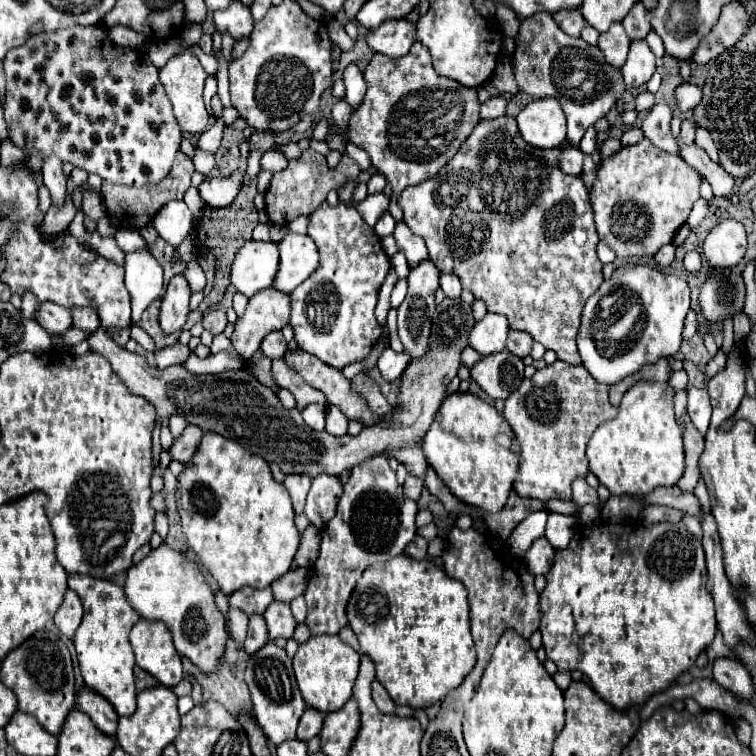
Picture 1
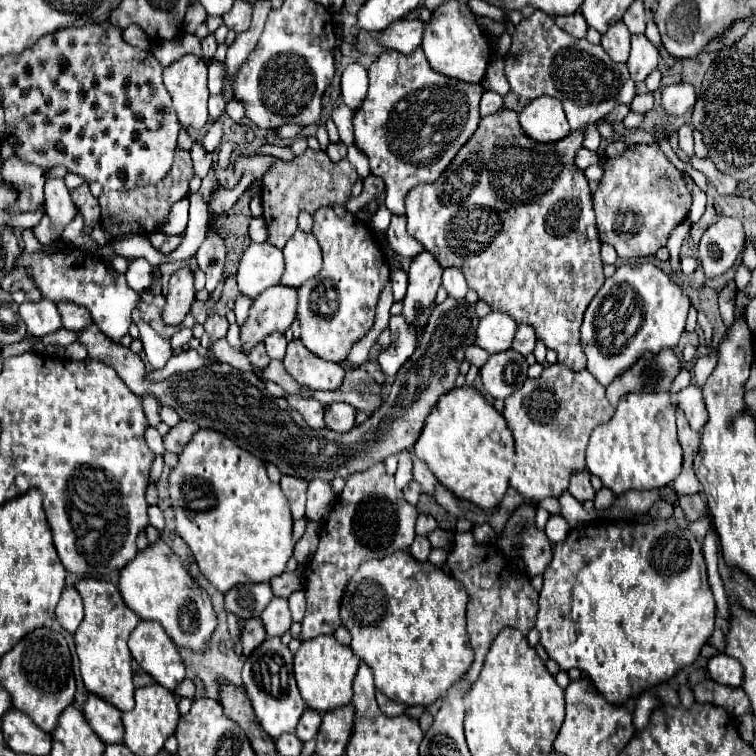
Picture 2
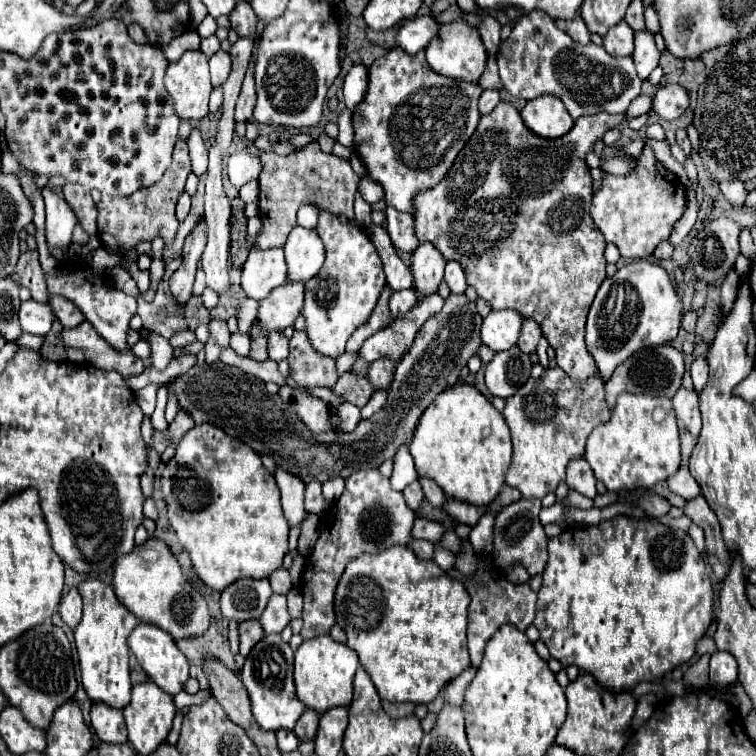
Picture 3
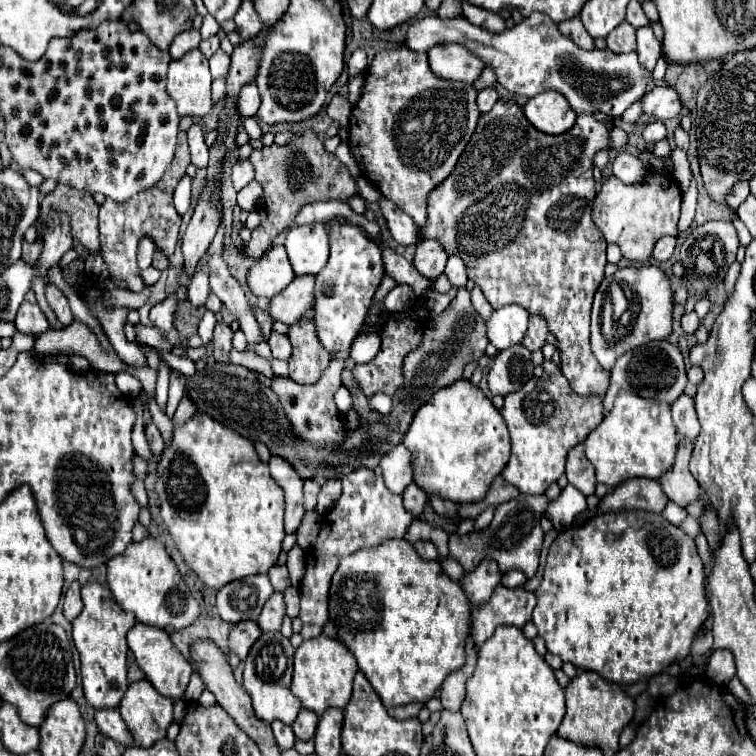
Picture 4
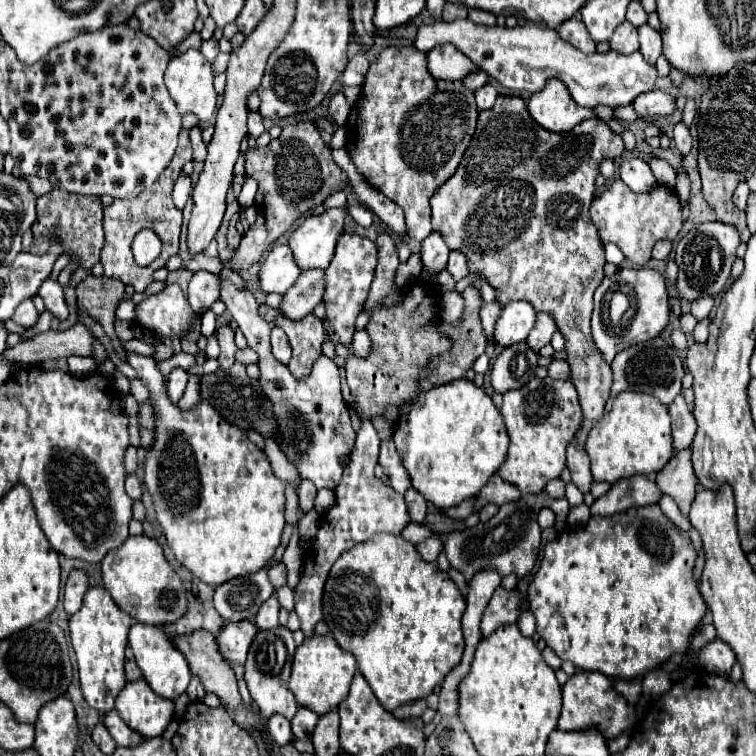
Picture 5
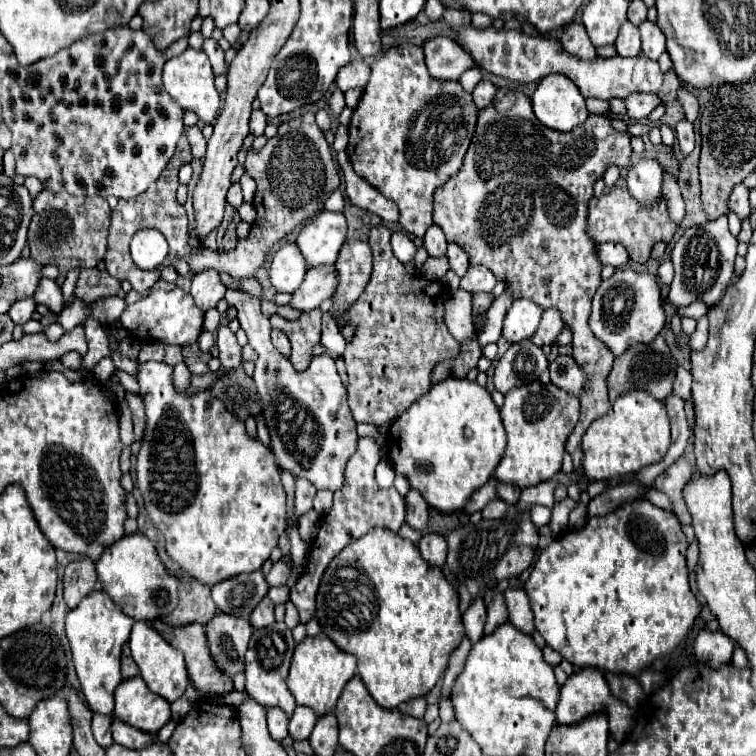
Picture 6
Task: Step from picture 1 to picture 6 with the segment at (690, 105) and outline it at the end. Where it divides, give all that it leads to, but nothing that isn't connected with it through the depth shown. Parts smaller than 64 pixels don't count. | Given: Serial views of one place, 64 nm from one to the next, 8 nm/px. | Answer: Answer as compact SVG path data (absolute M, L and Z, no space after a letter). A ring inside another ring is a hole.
M634 94L630 96L630 100L624 100L624 104L628 108L628 116L640 120L646 118L654 108L664 104L664 100L658 94Z

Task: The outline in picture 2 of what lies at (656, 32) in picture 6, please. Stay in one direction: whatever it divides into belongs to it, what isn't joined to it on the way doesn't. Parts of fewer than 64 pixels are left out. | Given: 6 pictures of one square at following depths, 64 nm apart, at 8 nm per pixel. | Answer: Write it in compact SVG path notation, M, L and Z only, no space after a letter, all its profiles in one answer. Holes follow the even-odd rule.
M632 36L632 50L630 50L630 58L626 62L628 70L630 70L630 78L634 82L644 82L646 76L656 70L660 60L658 50L642 36Z

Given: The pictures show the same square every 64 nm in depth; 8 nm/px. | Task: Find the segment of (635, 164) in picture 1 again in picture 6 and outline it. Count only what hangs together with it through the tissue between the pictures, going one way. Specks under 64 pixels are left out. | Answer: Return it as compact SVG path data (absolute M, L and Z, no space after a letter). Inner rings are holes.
M612 186L600 198L592 198L588 204L588 232L596 244L616 242L626 246L630 260L644 264L650 258L650 250L656 242L670 242L676 234L678 224L668 216L668 206L664 198L656 198L652 204L642 206L636 198L630 196L626 188Z

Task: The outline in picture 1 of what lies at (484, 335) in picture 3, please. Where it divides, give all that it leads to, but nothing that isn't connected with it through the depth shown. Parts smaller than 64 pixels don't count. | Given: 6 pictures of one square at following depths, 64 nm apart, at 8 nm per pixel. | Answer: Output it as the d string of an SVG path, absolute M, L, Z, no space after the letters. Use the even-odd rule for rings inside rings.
M486 314L468 334L468 346L474 348L480 356L490 356L498 350L504 350L508 336L506 318L498 314Z

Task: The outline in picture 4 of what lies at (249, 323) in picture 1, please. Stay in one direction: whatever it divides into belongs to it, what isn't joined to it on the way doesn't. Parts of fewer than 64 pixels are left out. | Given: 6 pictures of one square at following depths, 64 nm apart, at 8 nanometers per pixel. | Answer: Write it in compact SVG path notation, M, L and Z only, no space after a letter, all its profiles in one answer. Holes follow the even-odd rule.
M314 276L294 278L282 292L272 296L266 312L272 322L282 322L286 326L296 324L302 314L310 310L310 296L314 290Z

